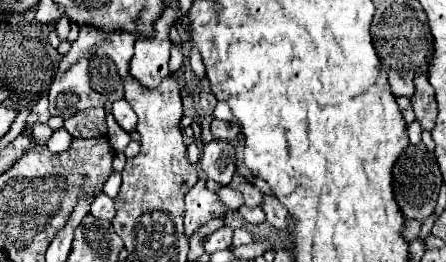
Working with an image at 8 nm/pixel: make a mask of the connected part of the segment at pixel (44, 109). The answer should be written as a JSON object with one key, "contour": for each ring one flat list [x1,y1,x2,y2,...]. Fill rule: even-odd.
{"contour":[[42,96,39,98,38,103,34,105,27,118,26,125,31,126,36,122,47,123,51,117,48,107,49,105,47,96]]}

